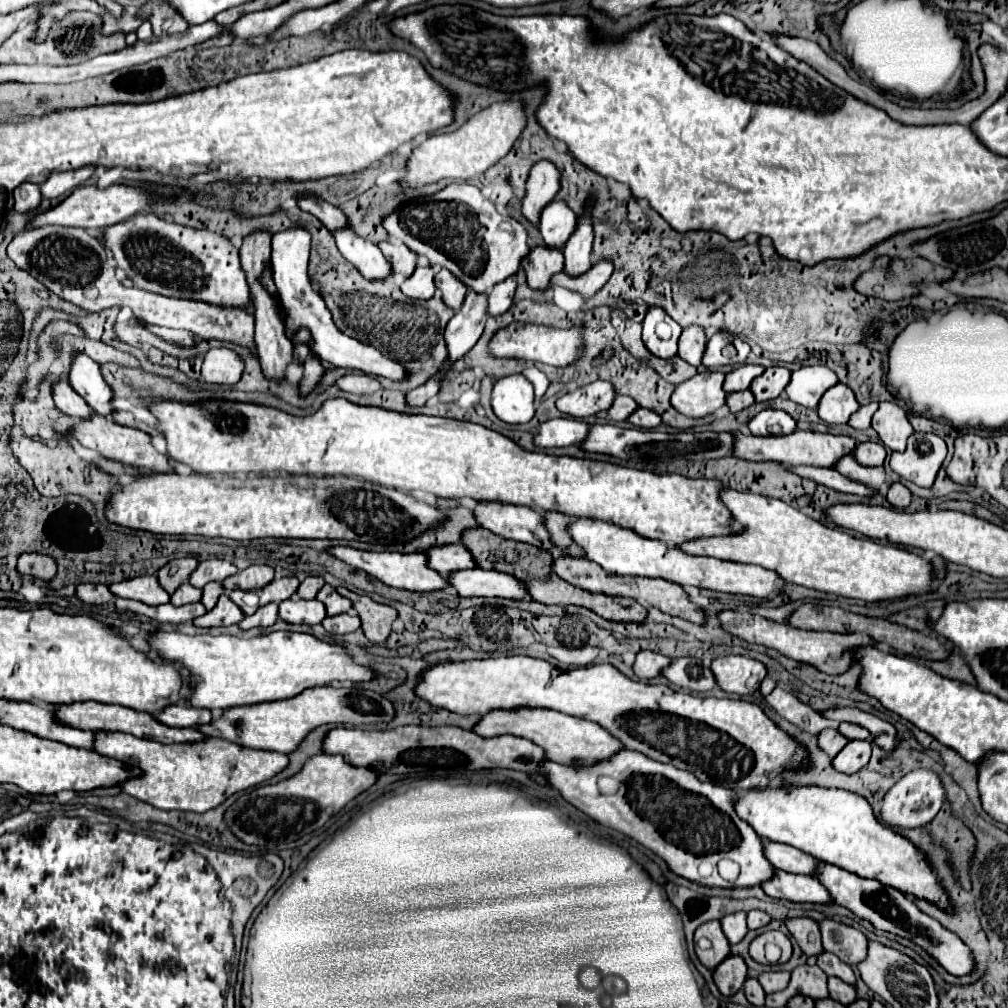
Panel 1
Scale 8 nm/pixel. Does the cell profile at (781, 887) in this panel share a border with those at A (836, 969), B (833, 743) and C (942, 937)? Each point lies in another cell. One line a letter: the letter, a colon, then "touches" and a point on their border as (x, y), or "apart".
A: apart
B: apart
C: touches (824, 887)

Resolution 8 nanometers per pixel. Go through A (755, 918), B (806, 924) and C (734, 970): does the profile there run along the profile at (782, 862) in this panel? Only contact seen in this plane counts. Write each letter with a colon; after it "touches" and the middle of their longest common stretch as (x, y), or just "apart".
A: apart
B: apart
C: apart

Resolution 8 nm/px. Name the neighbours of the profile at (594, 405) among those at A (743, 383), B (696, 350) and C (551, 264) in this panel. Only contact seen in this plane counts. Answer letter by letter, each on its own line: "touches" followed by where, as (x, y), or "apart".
A: apart
B: apart
C: apart

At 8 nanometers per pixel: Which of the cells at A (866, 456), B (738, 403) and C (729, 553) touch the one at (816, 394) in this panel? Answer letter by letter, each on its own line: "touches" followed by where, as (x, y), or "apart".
A: apart
B: apart
C: apart

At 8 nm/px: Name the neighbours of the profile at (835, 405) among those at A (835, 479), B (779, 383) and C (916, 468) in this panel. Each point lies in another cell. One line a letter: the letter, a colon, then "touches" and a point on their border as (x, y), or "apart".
A: apart
B: apart
C: apart

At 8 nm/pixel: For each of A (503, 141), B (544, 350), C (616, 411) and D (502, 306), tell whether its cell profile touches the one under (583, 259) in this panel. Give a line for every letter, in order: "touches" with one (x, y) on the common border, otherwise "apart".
A: apart
B: apart
C: apart
D: apart

